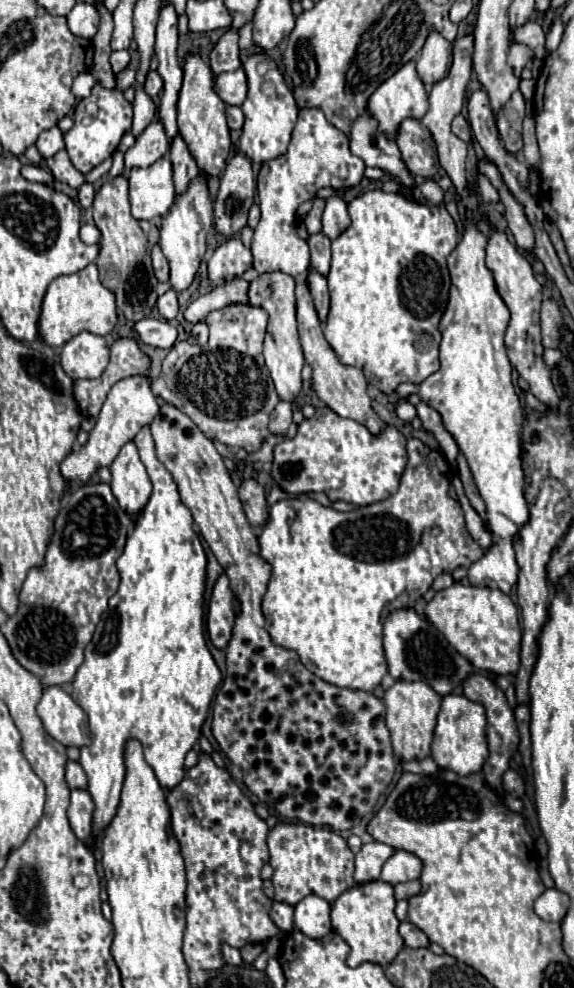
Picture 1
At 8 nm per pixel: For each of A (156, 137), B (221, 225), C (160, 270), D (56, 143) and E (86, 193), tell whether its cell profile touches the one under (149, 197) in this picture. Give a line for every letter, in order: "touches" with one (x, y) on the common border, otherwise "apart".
A: touches (147, 166)
B: apart
C: apart
D: apart
E: apart

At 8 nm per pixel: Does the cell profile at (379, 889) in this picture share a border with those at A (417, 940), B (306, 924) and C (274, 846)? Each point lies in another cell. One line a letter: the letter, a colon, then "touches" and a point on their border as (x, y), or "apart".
A: touches (398, 934)
B: touches (330, 917)
C: touches (341, 892)

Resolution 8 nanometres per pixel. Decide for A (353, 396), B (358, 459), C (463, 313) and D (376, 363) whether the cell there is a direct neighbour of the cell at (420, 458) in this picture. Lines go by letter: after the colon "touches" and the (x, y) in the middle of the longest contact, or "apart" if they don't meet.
A: apart
B: touches (399, 479)
C: touches (476, 559)
D: apart

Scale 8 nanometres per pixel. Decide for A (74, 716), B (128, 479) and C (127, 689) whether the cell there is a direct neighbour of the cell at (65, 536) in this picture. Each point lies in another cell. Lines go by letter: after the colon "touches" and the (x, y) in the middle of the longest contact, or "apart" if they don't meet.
A: touches (54, 684)
B: touches (118, 503)
C: touches (108, 599)

